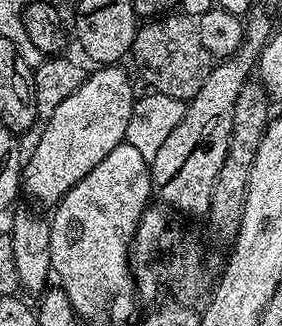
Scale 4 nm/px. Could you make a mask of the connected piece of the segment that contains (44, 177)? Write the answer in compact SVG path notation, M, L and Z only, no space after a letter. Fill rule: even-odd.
M102 66L94 72L91 71L86 81L72 94L68 94L68 98L64 98L60 106L56 106L56 114L52 114L45 121L46 129L39 134L30 156L28 152L22 174L25 195L27 192L35 200L35 205L57 205L58 201L64 198L64 194L68 194L68 190L72 190L76 182L80 182L80 178L87 176L99 162L104 162L104 158L108 158L108 154L112 154L112 150L116 150L118 144L125 141L125 131L128 120L132 117L135 101L136 93L134 94L134 88L130 85L130 76L122 66Z

